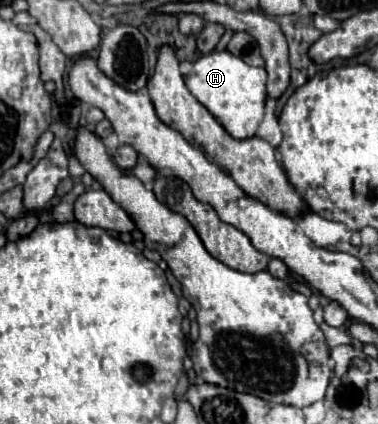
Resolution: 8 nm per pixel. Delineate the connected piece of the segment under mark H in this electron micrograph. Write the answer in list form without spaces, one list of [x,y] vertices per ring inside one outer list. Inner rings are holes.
[[[215,49],[193,63],[193,69],[187,75],[185,83],[187,89],[197,97],[197,101],[217,117],[217,121],[225,127],[225,131],[231,137],[247,139],[255,135],[265,113],[265,81],[267,71],[263,67],[247,65],[243,59],[231,55],[229,51]]]

